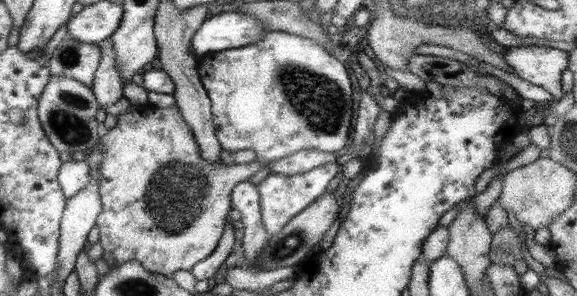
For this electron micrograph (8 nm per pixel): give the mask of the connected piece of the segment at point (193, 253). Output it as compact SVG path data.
M152 104L132 105L124 114L118 114L116 120L118 122L114 128L102 130L98 141L104 154L100 160L98 178L98 192L103 208L97 218L97 226L100 228L99 243L104 251L115 256L116 263L138 261L147 271L167 277L172 277L178 270L190 271L199 260L208 258L216 250L228 225L226 216L232 210L233 185L248 181L250 176L264 169L273 174L292 177L337 161L335 153L301 150L270 164L256 161L235 166L226 166L222 162L208 163L200 157L200 147L176 104L171 108L155 108Z

